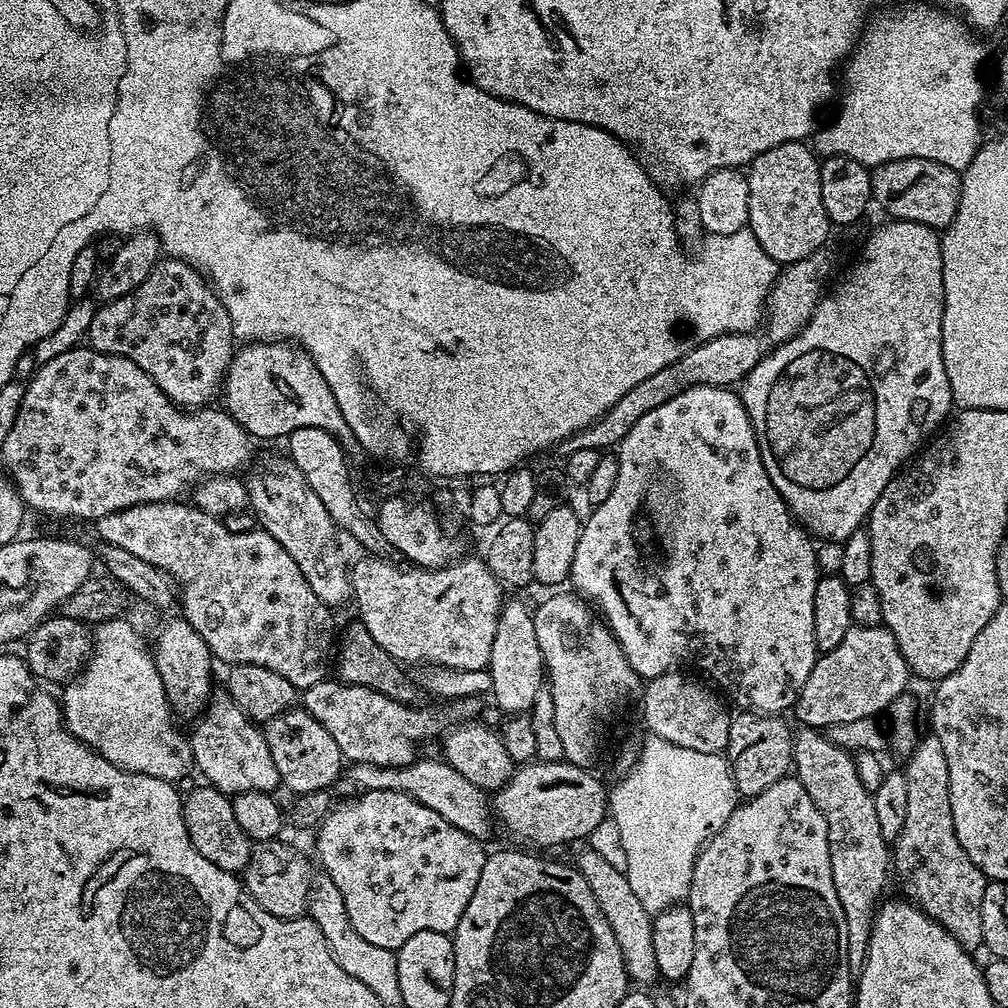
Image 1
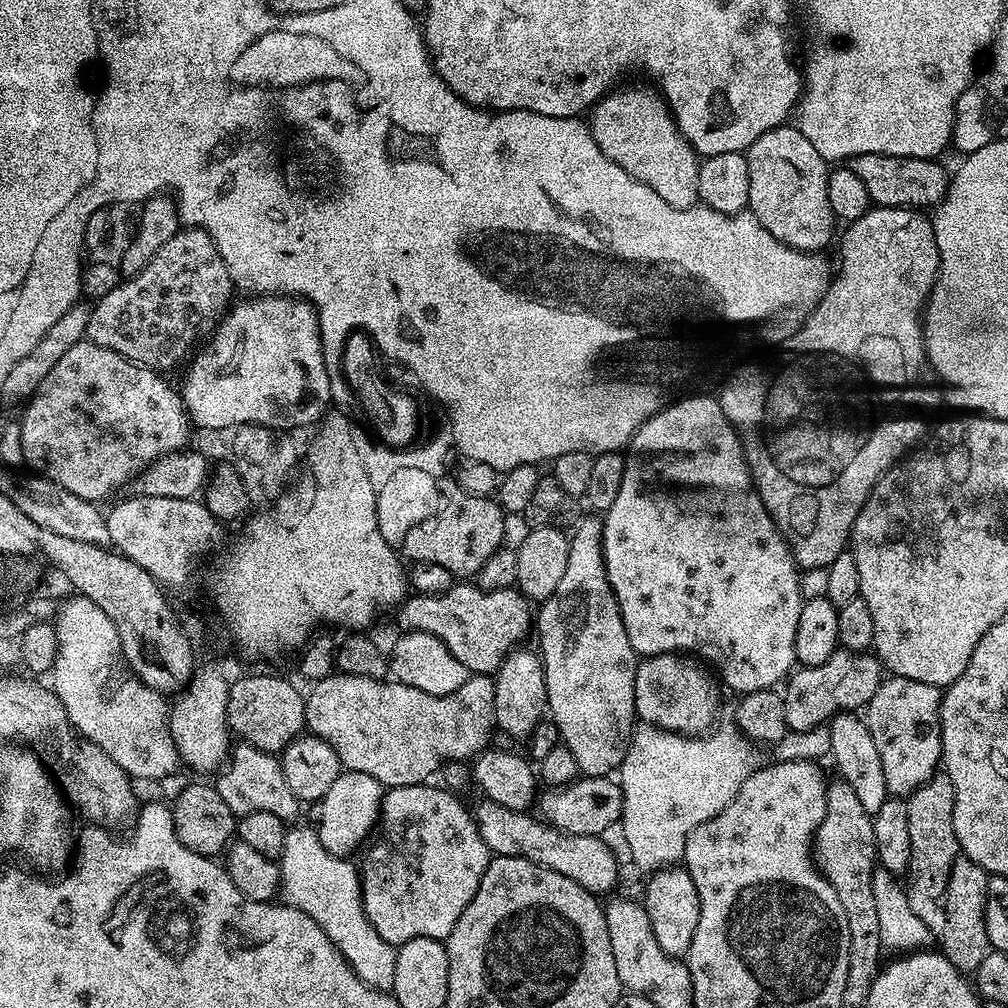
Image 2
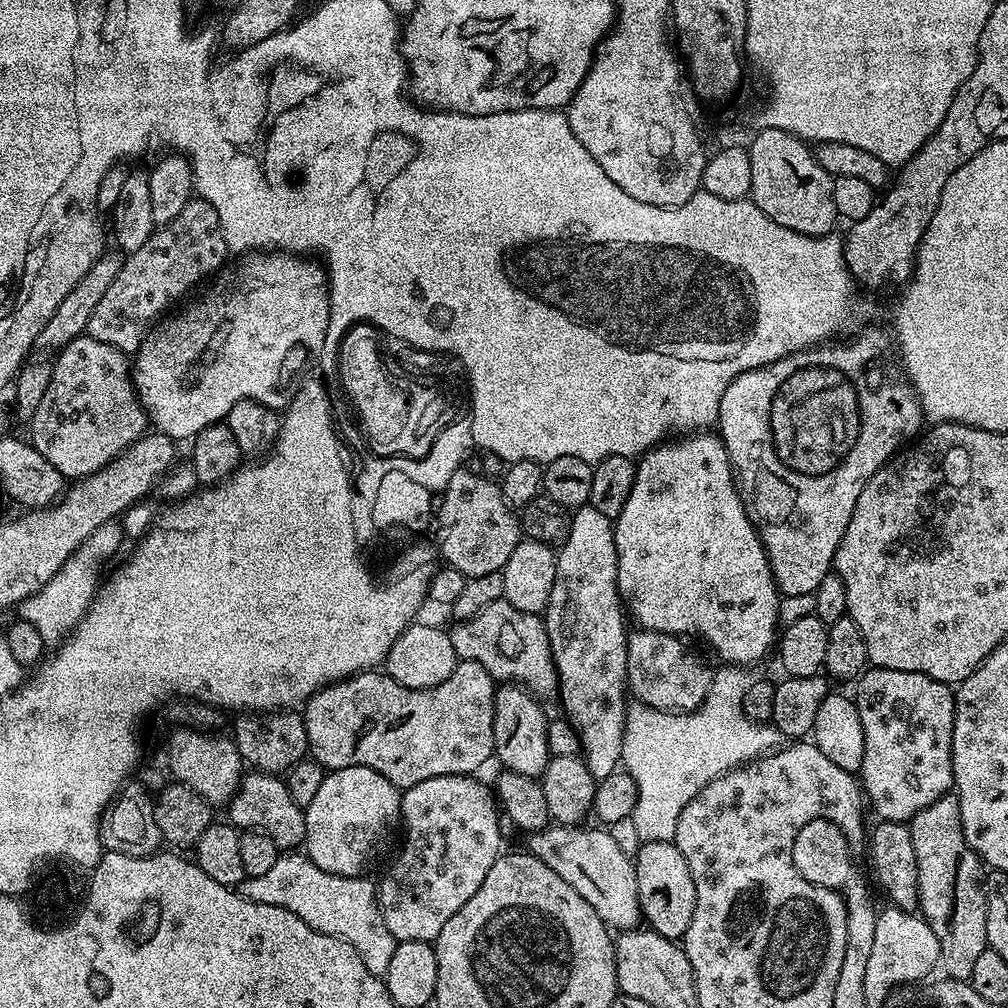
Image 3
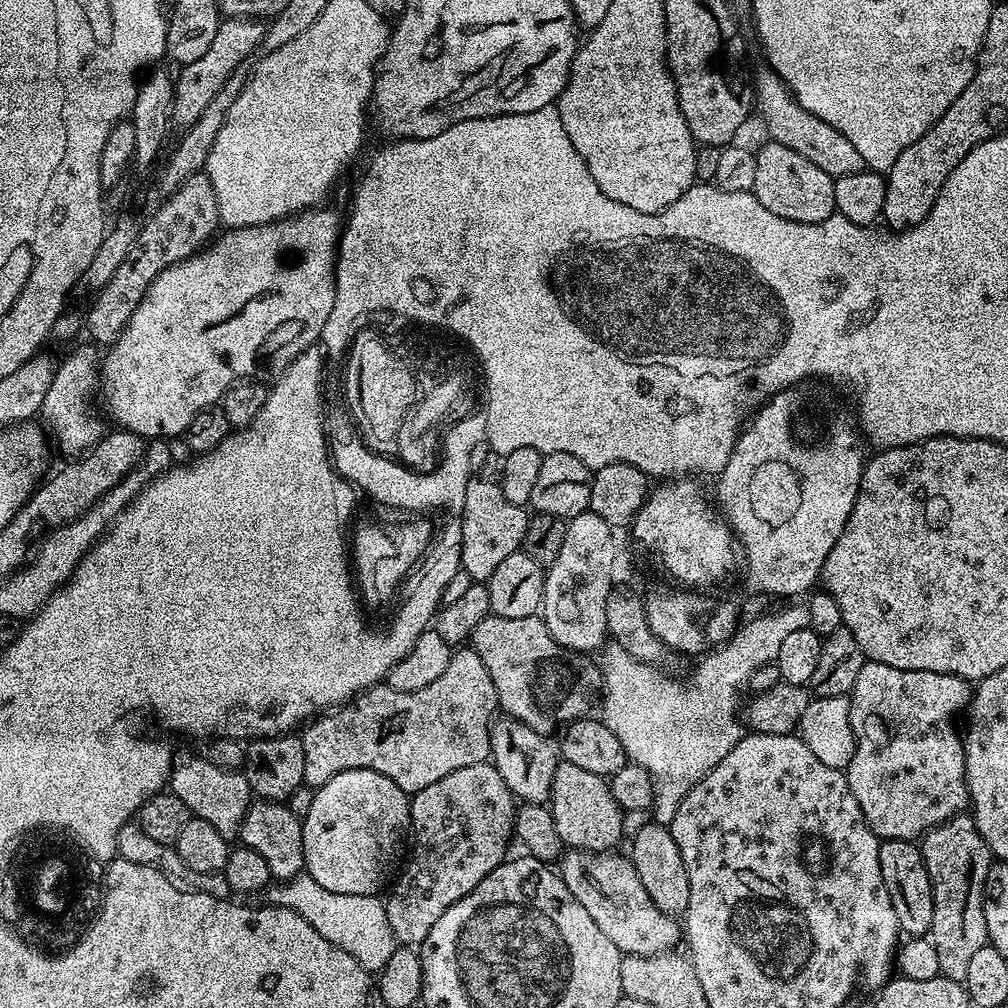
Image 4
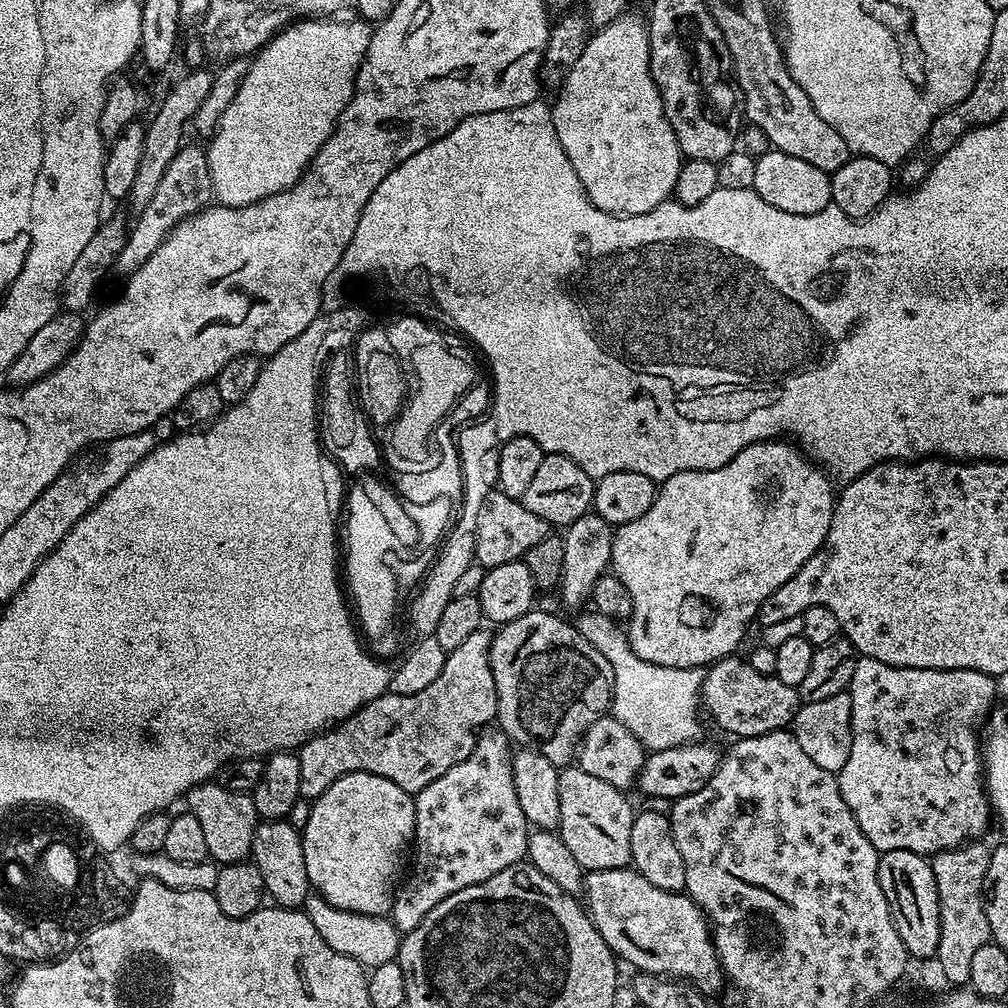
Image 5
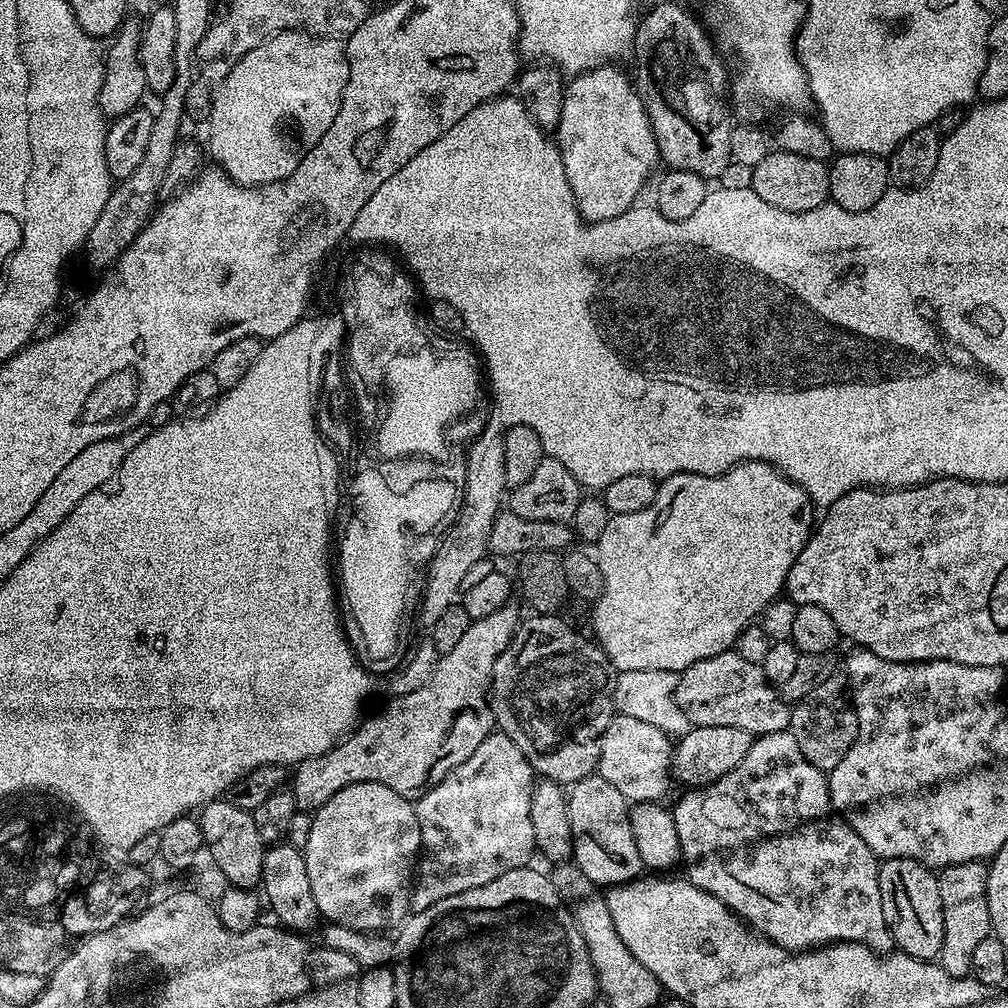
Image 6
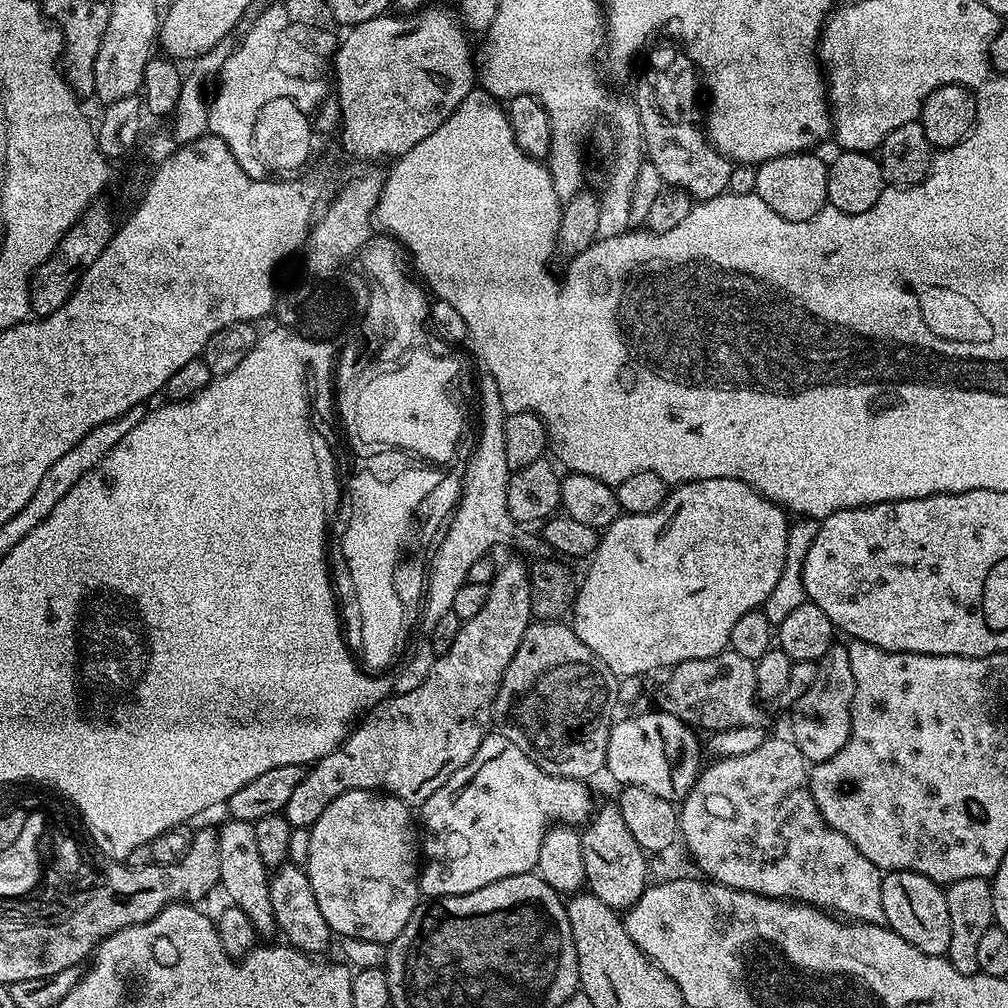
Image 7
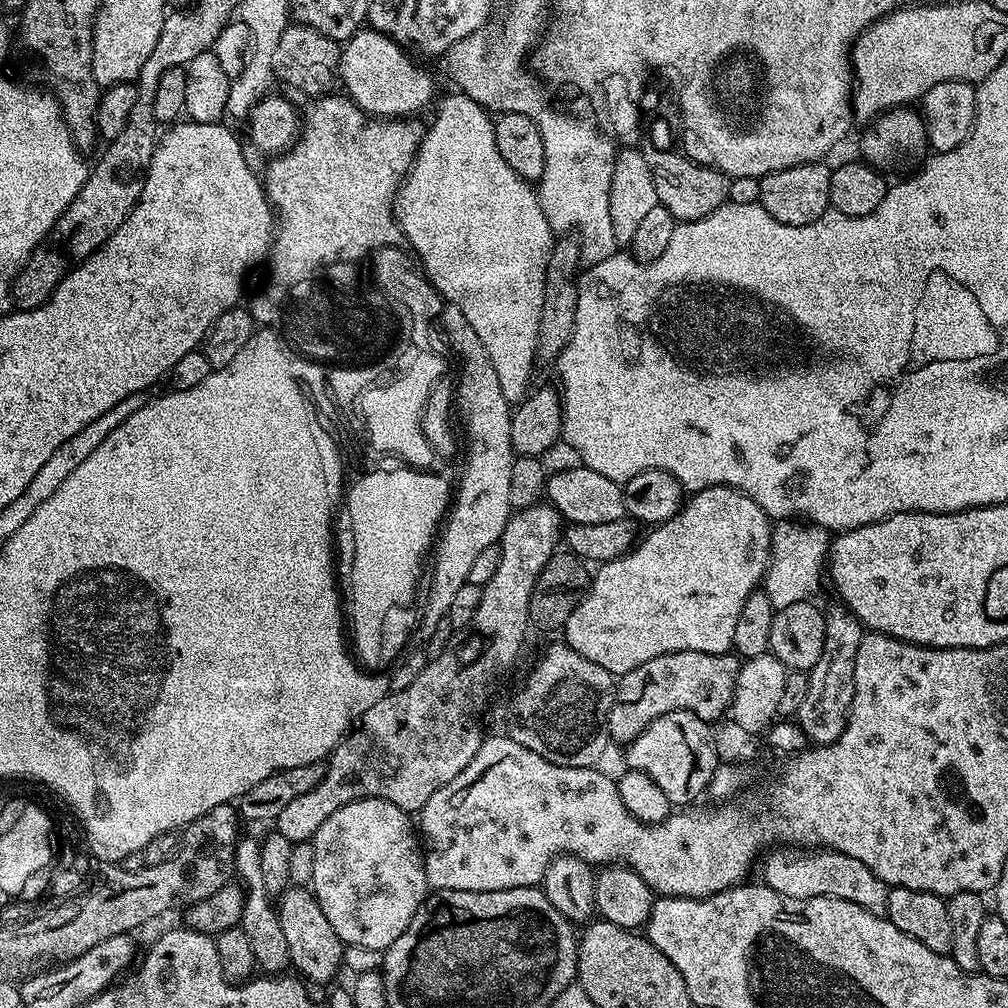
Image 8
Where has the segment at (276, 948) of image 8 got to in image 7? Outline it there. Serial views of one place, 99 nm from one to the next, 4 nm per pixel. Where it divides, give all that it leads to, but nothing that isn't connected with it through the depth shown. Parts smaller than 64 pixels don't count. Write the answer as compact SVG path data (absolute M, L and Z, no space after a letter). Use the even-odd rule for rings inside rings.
M225 819L224 825L219 825L218 866L220 867L219 887L229 896L231 907L242 910L250 922L254 922L254 930L261 937L277 931L274 918L274 906L270 906L270 869L262 862L258 854L258 846L254 838L254 824L241 820Z

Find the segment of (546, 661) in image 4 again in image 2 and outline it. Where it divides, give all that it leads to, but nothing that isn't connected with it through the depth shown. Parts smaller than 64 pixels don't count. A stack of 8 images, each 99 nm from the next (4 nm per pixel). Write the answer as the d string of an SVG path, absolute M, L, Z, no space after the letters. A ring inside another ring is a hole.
M456 582L452 588L437 596L425 596L412 594L405 599L404 603L399 605L400 628L410 632L425 632L434 634L462 662L462 666L468 668L472 674L492 674L500 667L508 655L523 642L534 628L534 612L530 607L530 601L527 596L523 596L515 587L496 588L493 592L484 592L477 588L472 582Z

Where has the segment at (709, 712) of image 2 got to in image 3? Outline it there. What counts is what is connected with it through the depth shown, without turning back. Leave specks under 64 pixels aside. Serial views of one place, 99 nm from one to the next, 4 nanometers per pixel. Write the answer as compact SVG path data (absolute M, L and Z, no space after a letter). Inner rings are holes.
M636 628L627 635L627 687L639 703L669 712L691 712L704 703L715 671L702 664L677 635Z

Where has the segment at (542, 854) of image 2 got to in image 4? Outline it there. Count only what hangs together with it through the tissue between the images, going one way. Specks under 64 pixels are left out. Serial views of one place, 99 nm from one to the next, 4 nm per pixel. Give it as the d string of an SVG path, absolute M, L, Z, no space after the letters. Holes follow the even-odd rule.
M568 850L563 853L558 864L560 877L566 882L570 894L582 902L586 914L594 918L602 934L618 946L621 953L630 956L653 956L666 952L681 943L682 928L677 917L668 916L646 894L646 886L638 878L631 859L627 855L619 856L619 851L578 852Z

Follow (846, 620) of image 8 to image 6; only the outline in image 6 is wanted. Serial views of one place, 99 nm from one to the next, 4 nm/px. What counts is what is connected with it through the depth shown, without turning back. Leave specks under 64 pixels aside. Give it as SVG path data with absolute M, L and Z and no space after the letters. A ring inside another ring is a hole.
M843 675L826 678L822 686L810 690L806 698L794 705L790 731L802 749L802 754L806 754L808 761L825 774L832 772L834 766L838 766L838 762L846 758L846 750L854 746L854 738L858 734L858 718L846 695L846 680Z

